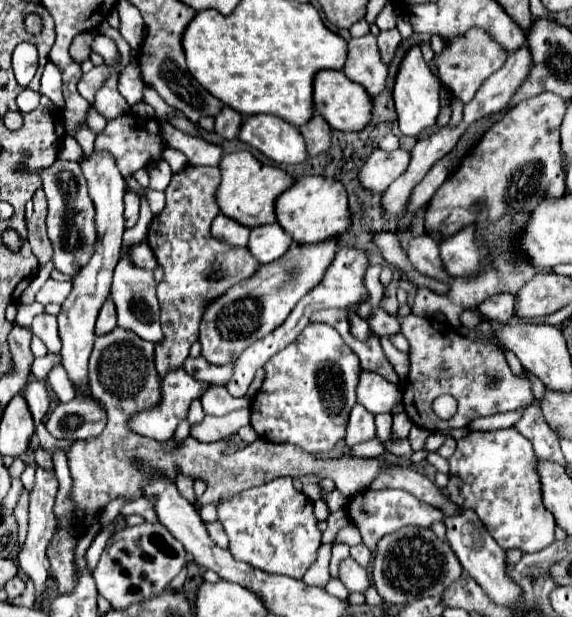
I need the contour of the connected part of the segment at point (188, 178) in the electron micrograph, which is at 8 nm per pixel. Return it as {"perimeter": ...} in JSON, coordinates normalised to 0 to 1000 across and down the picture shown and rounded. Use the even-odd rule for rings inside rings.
{"perimeter":[[[327,269],[313,282],[302,282],[288,305],[292,334],[267,353],[257,379],[260,399],[288,438],[285,454],[274,460],[285,528],[285,551],[271,558],[271,596],[278,616],[320,593],[334,558],[348,545],[348,522],[362,489],[376,486],[390,470],[439,447],[453,434],[453,425],[446,425],[428,402],[397,399],[365,382],[365,366],[383,347],[376,327],[379,298],[383,276],[369,269]]]}

